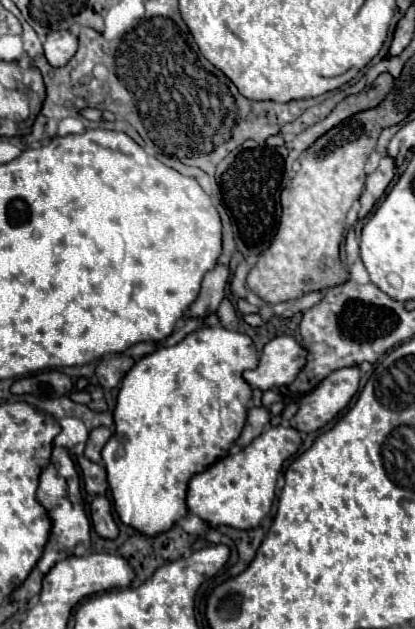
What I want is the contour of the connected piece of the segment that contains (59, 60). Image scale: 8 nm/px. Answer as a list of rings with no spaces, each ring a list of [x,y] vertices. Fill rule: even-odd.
[[[54,31],[44,41],[46,59],[54,67],[66,65],[72,59],[72,55],[76,53],[76,49],[78,49],[78,37],[70,31]]]

